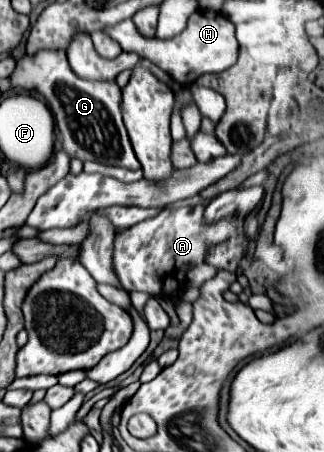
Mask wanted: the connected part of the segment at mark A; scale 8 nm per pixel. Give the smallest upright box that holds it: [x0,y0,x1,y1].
[113,205,239,297]

